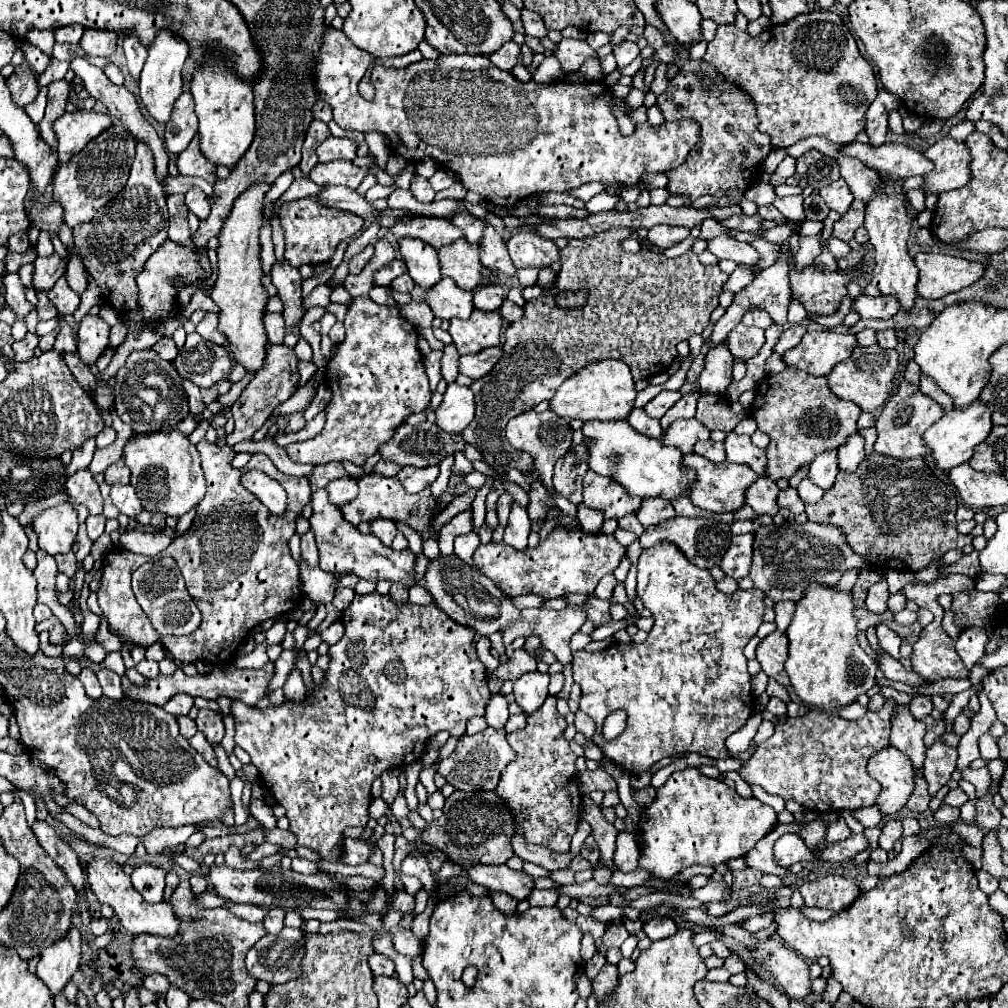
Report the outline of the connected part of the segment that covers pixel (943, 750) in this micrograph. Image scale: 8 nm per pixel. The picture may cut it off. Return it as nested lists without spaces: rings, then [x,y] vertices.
[[[937,737],[935,743],[927,747],[925,755],[927,759],[923,767],[923,777],[929,783],[929,793],[933,797],[951,779],[957,763],[957,751],[955,747],[943,743],[943,737]]]

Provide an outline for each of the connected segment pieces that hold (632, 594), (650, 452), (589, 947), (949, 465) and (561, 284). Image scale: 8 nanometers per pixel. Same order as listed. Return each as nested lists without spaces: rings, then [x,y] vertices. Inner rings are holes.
[[[632,565],[627,574],[627,578],[624,581],[625,590],[631,605],[633,605],[633,601],[637,597],[636,585],[637,585],[637,567],[636,565]]]
[[[585,421],[581,431],[583,439],[591,439],[585,443],[589,451],[589,469],[619,481],[629,495],[639,495],[643,499],[663,497],[665,501],[679,495],[689,495],[695,473],[683,467],[683,453],[679,453],[679,449],[667,447],[659,439],[637,433],[627,421]]]
[[[585,933],[585,935],[583,935],[581,953],[583,953],[583,959],[585,959],[585,961],[589,961],[589,959],[595,955],[595,939],[593,939],[589,933]]]
[[[973,401],[971,405],[967,405],[965,409],[953,409],[949,413],[945,413],[941,419],[937,419],[923,435],[923,439],[927,441],[929,449],[933,451],[933,457],[937,461],[937,465],[941,469],[953,469],[965,461],[971,459],[975,445],[979,445],[981,441],[987,439],[987,435],[991,433],[993,423],[991,423],[991,411],[983,401]]]
[[[607,229],[591,237],[583,239],[569,239],[567,247],[561,249],[561,271],[557,273],[555,285],[545,289],[541,297],[525,303],[525,315],[517,323],[511,323],[505,329],[505,345],[503,357],[495,363],[491,373],[477,379],[471,389],[475,393],[477,411],[471,425],[463,431],[463,439],[483,453],[483,459],[499,473],[507,473],[511,467],[531,473],[535,483],[539,481],[539,471],[533,467],[533,457],[511,447],[505,437],[505,425],[511,417],[519,413],[531,411],[545,399],[551,399],[559,385],[575,375],[579,369],[603,359],[621,359],[631,367],[633,379],[647,379],[651,375],[667,371],[675,357],[677,357],[677,343],[689,339],[695,333],[703,333],[709,323],[711,313],[719,305],[719,295],[723,291],[725,281],[729,279],[727,273],[719,269],[719,265],[701,265],[697,255],[687,251],[681,257],[669,259],[663,253],[651,251],[637,251],[627,253],[619,247],[619,233],[629,233],[627,229]],[[567,291],[587,291],[585,305],[577,309],[563,309],[557,305],[555,297]]]

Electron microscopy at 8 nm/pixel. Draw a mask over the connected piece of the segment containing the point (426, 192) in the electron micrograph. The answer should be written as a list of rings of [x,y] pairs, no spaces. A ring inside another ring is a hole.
[[[413,175],[413,179],[411,179],[411,193],[413,193],[413,197],[417,199],[417,201],[421,201],[421,203],[431,203],[433,201],[433,197],[435,197],[435,191],[433,191],[433,187],[429,185],[429,181],[427,179],[423,179],[421,175]]]

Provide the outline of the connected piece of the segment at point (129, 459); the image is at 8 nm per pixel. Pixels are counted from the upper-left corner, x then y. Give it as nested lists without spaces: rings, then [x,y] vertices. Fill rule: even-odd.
[[[179,431],[137,435],[123,447],[125,465],[131,469],[131,485],[139,493],[143,507],[151,513],[159,511],[167,517],[181,517],[205,495],[205,477],[199,463],[199,451]]]

